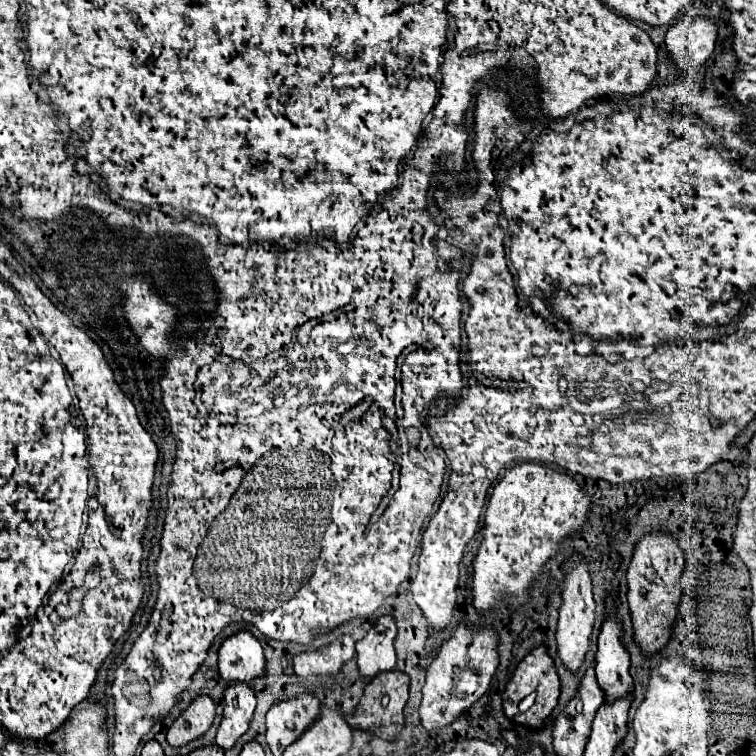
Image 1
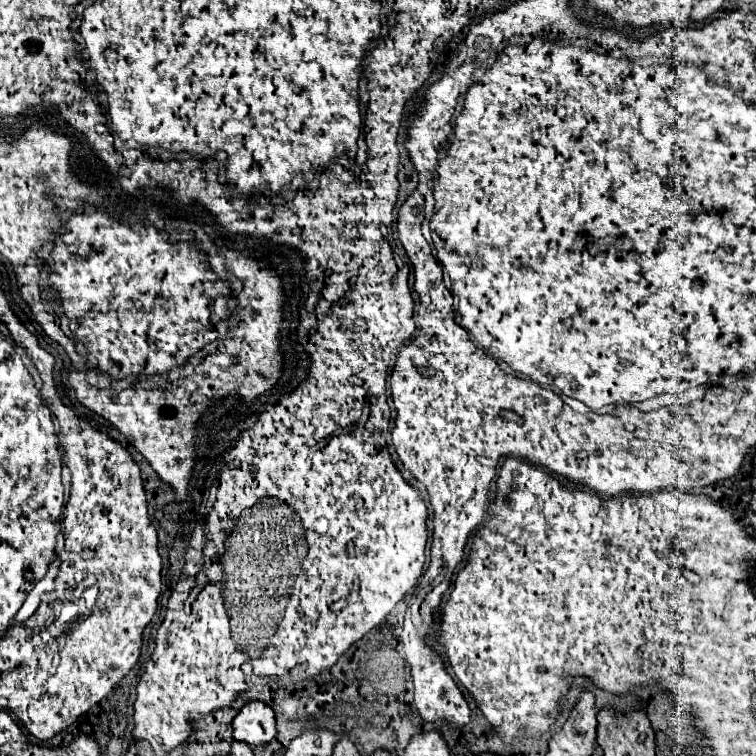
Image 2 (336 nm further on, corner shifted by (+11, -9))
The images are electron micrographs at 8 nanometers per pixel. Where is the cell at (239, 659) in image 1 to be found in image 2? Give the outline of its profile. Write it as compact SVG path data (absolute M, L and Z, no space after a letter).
M262 701L246 703L232 721L234 739L250 747L264 747L276 737L274 711Z

